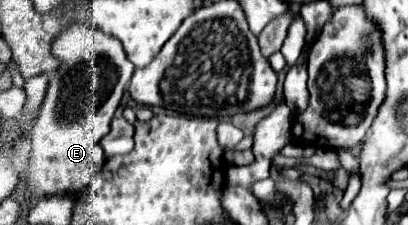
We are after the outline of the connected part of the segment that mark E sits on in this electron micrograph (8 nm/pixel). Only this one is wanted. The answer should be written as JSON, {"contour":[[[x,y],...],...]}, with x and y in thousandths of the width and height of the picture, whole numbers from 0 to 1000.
{"contour":[[[174,111],[159,129],[130,182],[130,244],[150,262],[150,298],[120,360],[110,449],[71,609],[66,840],[91,876],[189,858],[218,822],[248,733],[243,716],[252,716],[248,618],[262,600],[272,520],[331,316],[297,191],[218,111]]]}

